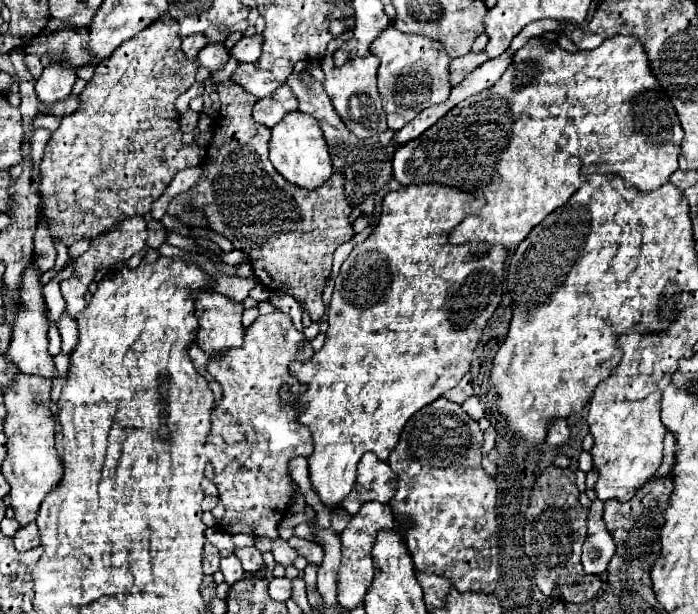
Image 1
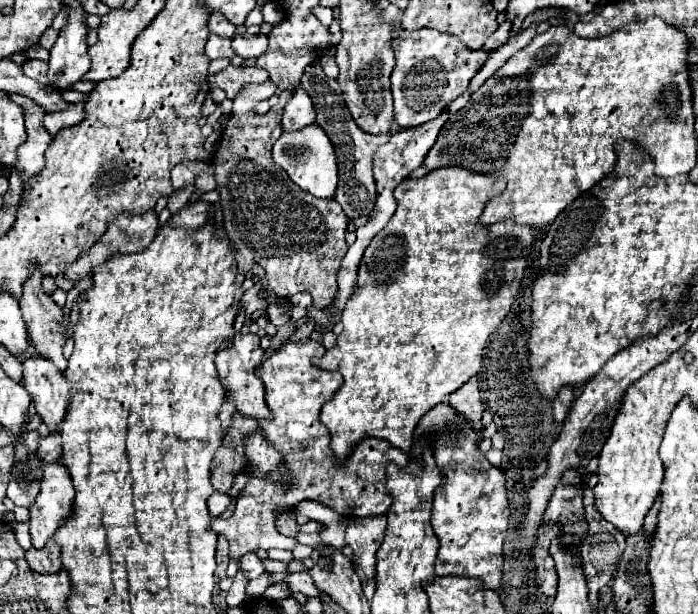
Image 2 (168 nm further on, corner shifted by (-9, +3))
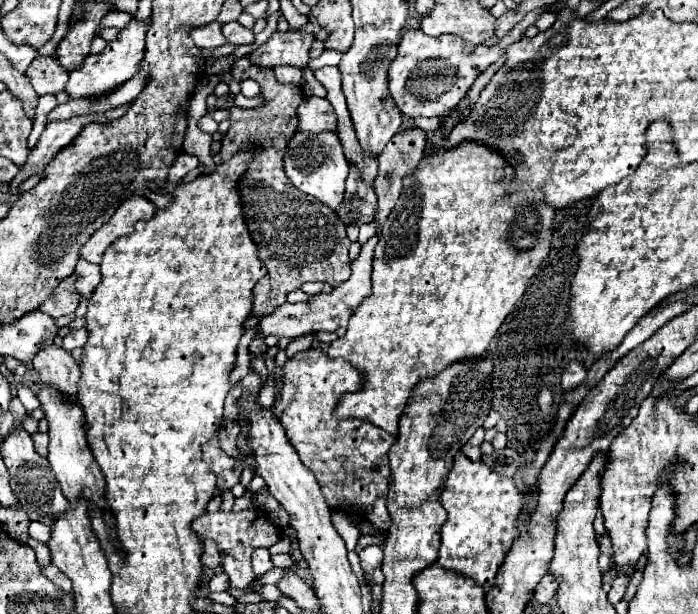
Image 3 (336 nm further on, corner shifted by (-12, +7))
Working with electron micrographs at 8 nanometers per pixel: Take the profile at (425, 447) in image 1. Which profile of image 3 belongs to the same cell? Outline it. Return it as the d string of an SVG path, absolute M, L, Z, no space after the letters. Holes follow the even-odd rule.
M458 451L446 487L440 493L440 503L444 505L448 519L442 525L438 565L470 577L482 587L492 587L504 555L518 537L516 519L522 507L522 493L516 489L512 479L498 475L482 461L470 461L462 451Z

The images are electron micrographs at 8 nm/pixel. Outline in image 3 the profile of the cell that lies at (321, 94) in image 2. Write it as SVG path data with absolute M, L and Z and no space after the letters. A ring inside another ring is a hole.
M350 163L344 201L340 203L336 213L346 225L350 225L350 223L370 223L374 219L374 211L376 211L374 187L366 183L360 177L358 167Z

